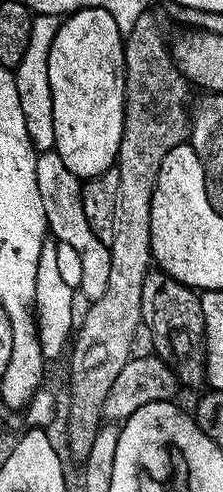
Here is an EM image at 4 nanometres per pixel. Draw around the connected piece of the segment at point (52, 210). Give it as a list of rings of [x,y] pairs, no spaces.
[[[54,150],[39,152],[35,161],[37,162],[37,190],[41,190],[41,206],[45,206],[45,218],[47,219],[50,235],[58,243],[68,244],[73,246],[73,250],[77,250],[77,254],[81,258],[81,286],[78,291],[81,296],[84,296],[84,301],[90,302],[101,298],[101,294],[105,294],[105,286],[109,282],[111,250],[108,244],[101,242],[101,238],[97,238],[97,234],[93,234],[93,230],[89,230],[89,222],[85,218],[85,210],[81,210],[81,190],[83,185],[79,177],[73,174],[73,170],[69,170],[69,166],[65,166],[65,162],[61,162],[61,158]]]

